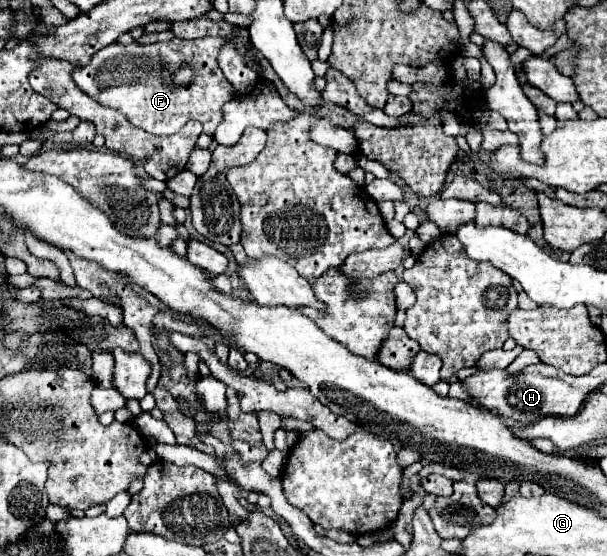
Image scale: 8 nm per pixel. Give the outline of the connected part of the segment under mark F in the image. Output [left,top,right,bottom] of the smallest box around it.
[72,37,236,137]

